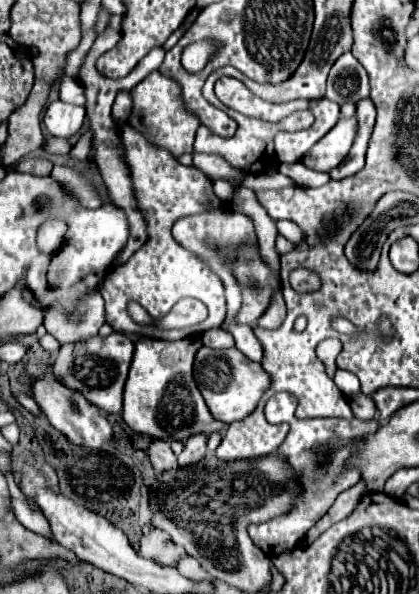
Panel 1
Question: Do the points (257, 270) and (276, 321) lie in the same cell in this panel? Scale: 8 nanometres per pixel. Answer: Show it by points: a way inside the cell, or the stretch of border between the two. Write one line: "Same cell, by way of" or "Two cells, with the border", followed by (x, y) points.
Two cells, with the border (257, 325), (258, 318), (262, 316), (262, 314), (266, 311), (266, 308), (268, 308), (268, 306), (270, 305), (272, 294), (277, 289), (280, 288)

